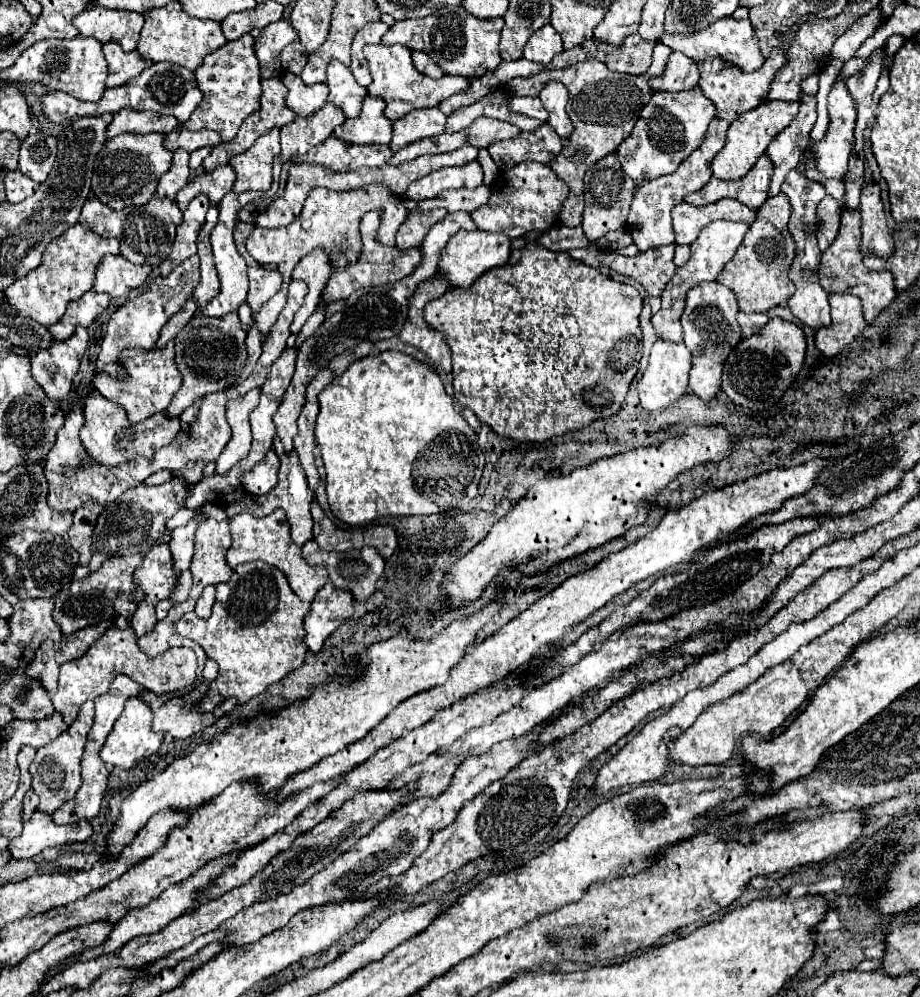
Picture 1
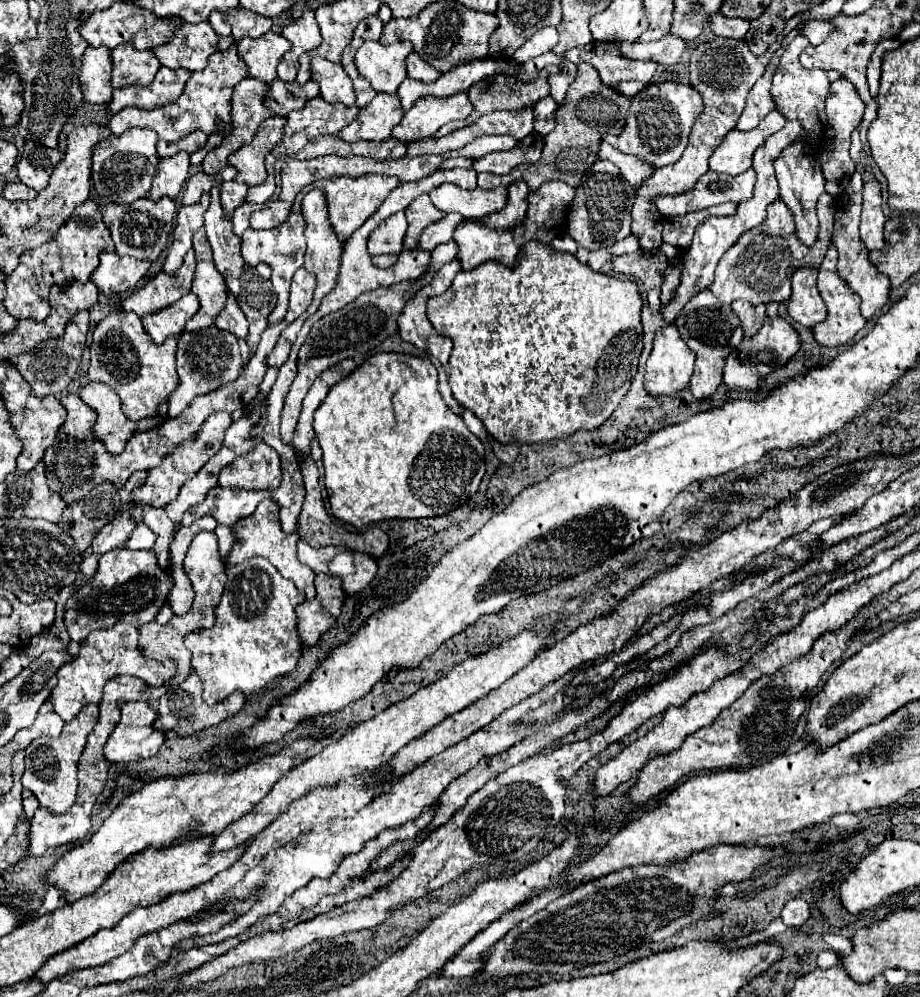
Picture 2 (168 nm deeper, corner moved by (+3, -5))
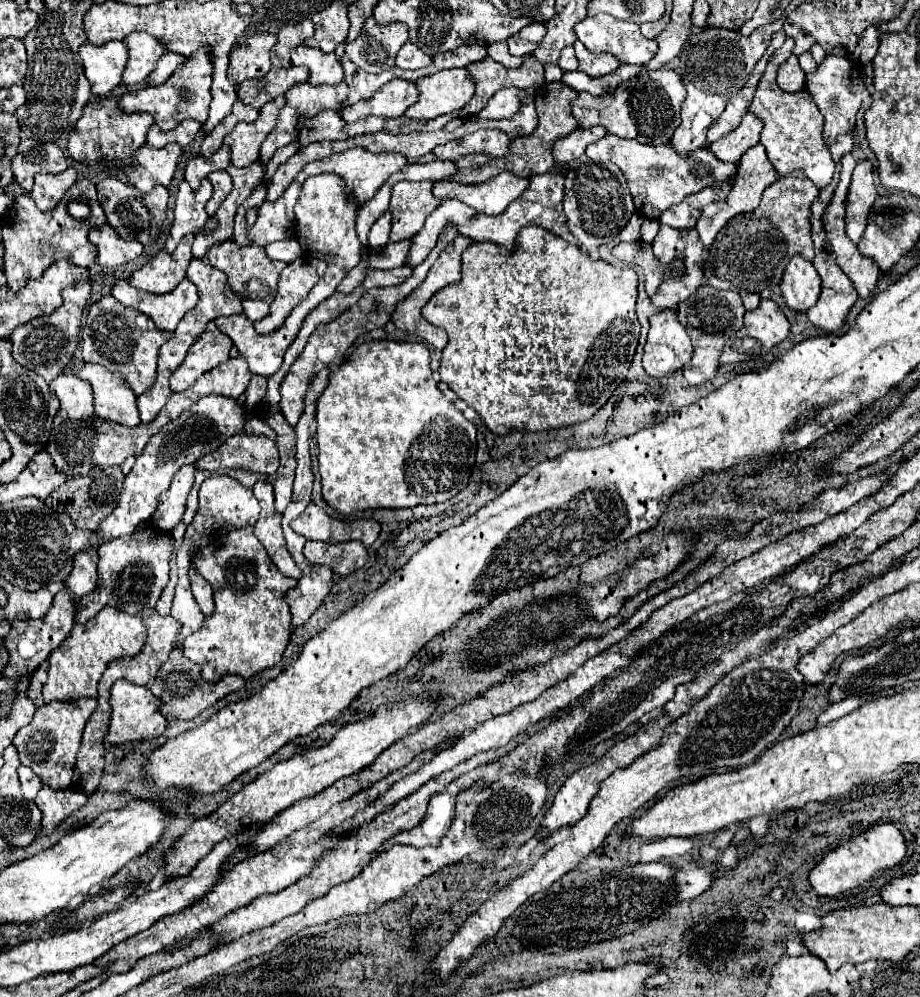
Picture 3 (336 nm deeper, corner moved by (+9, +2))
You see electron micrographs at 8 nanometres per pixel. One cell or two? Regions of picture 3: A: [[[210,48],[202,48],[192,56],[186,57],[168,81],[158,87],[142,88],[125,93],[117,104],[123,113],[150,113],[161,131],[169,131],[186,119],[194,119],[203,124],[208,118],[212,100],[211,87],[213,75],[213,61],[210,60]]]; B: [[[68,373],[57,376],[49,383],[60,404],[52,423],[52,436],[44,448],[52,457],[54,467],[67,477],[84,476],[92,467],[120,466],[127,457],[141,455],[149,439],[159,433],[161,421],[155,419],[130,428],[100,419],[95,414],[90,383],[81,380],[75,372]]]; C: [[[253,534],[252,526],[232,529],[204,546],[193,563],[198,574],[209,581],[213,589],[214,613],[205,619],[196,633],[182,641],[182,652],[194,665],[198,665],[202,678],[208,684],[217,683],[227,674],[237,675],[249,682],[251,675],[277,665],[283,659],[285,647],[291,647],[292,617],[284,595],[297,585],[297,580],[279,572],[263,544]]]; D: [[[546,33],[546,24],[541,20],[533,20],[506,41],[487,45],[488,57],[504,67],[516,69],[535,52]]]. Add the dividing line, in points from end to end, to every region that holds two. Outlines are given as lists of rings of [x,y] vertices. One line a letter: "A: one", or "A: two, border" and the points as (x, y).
A: one
B: one
C: one
D: two, border (506, 41), (507, 50), (514, 56), (529, 54)

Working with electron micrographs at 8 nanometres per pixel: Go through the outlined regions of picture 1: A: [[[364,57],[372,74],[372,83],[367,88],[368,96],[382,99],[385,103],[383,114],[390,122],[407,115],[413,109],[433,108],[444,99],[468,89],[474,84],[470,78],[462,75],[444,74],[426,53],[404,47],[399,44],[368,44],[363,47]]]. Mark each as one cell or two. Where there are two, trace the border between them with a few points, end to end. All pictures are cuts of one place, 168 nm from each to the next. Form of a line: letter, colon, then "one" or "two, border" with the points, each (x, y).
A: two, border (413, 52), (411, 54), (413, 64), (422, 73), (434, 78), (444, 74)

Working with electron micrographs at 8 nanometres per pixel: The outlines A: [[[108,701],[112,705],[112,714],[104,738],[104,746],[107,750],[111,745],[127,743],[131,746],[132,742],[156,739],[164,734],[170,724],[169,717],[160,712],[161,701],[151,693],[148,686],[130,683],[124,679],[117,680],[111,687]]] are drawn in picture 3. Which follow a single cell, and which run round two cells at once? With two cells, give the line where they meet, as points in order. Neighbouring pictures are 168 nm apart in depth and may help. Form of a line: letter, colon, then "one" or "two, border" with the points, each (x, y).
A: one

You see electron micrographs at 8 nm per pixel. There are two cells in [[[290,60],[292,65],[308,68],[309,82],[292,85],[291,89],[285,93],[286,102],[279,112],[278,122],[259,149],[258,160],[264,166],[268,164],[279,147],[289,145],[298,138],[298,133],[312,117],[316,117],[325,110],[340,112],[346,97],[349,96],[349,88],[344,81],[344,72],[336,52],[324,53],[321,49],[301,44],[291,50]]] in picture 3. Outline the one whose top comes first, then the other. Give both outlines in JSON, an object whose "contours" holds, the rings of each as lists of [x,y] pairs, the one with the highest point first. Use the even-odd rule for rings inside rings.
{"contours":[[[[301,44],[291,50],[290,60],[292,65],[308,68],[311,85],[338,85],[344,80],[336,52],[324,53],[321,49]]],[[[344,80],[338,85],[311,85],[311,83],[307,82],[292,85],[284,96],[286,102],[279,112],[278,122],[259,149],[258,160],[264,166],[268,164],[279,147],[289,145],[298,138],[298,133],[304,128],[305,124],[308,124],[312,117],[316,117],[321,111],[325,110],[337,110],[337,112],[340,112],[343,109],[346,97],[349,96],[349,88]]]]}

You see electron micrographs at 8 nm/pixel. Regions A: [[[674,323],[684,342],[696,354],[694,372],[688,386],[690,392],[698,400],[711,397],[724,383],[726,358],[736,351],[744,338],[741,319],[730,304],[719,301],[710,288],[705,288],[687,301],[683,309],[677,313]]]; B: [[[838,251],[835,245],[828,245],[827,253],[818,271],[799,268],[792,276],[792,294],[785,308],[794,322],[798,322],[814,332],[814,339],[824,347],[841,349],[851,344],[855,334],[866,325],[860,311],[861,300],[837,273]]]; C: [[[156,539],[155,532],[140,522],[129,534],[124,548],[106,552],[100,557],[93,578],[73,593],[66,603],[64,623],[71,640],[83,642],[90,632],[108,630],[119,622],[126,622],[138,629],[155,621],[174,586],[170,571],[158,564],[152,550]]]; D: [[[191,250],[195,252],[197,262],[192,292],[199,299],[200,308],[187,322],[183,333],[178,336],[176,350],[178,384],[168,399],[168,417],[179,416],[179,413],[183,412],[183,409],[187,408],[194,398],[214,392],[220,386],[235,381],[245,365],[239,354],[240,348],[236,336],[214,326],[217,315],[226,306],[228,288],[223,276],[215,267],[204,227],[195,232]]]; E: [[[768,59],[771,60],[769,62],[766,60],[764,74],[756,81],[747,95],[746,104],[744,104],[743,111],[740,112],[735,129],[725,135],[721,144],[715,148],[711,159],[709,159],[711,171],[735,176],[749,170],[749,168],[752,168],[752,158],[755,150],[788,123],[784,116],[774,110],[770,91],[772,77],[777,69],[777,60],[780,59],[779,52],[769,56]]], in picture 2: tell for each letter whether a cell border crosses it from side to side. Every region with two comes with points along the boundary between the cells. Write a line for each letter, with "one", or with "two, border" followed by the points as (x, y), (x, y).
A: one
B: two, border (818, 271), (816, 287), (825, 305), (825, 316), (812, 329)
C: two, border (124, 548), (135, 550), (151, 549)
D: two, border (213, 326), (210, 325), (183, 333)
E: two, border (773, 109), (754, 127), (748, 130), (735, 129)

